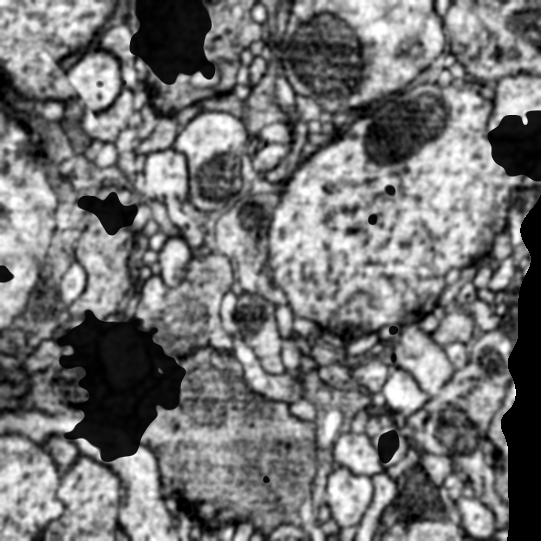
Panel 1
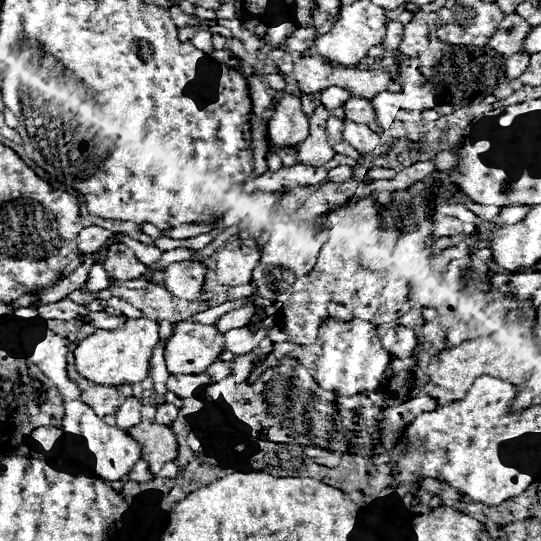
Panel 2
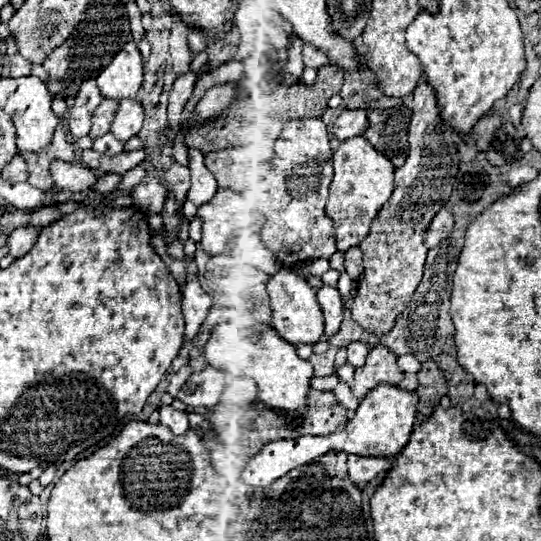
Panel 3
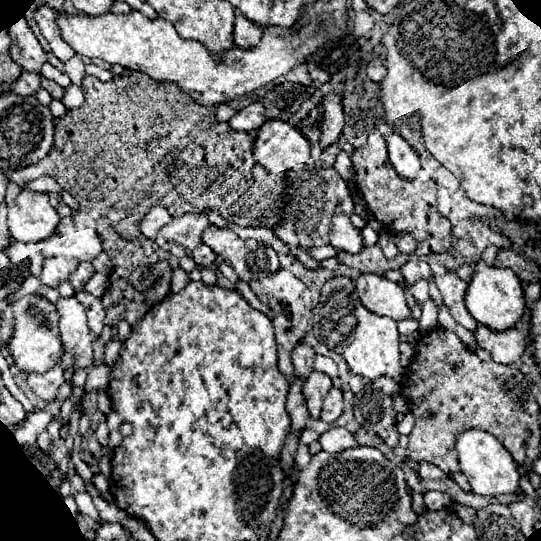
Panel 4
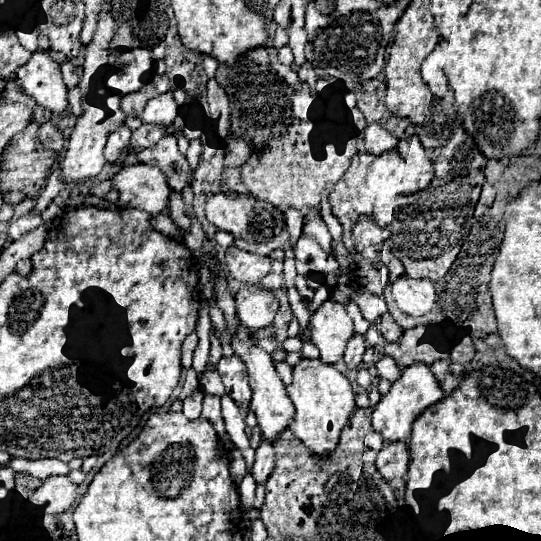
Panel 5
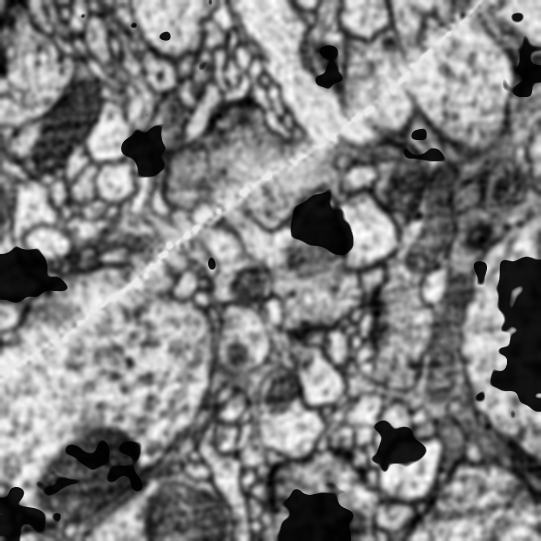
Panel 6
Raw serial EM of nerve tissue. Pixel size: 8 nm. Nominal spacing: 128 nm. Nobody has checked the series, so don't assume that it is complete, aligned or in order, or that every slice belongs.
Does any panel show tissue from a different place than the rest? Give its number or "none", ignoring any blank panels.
none

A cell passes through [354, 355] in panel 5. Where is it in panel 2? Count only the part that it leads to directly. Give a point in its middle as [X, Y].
[184, 386]

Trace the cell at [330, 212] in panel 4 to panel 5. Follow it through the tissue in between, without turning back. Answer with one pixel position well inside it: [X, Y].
[293, 172]

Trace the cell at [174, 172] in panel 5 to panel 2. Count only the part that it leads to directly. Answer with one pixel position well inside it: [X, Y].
[315, 150]

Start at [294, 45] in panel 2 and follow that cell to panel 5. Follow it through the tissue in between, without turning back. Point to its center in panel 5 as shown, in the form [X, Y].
[50, 136]

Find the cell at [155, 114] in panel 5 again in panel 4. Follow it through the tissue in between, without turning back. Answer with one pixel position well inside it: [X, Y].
[81, 242]

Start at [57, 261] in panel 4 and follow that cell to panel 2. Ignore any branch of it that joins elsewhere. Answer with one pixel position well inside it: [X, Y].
[358, 111]

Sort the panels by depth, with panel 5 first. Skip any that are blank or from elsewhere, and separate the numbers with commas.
5, 2, 3, 6, 1, 4

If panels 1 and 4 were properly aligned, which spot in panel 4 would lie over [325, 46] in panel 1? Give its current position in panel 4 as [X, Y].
[365, 497]

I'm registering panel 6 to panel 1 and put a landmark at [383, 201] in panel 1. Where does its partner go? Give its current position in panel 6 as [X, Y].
[108, 390]

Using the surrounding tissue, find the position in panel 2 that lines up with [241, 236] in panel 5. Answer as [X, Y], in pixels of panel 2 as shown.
[261, 256]

